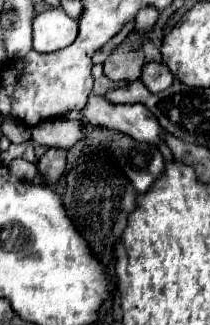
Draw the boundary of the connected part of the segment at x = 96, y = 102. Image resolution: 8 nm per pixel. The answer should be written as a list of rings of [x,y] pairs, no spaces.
[[[93,93],[89,95],[83,109],[71,109],[57,119],[83,121],[85,125],[115,129],[135,137],[137,141],[147,141],[149,145],[157,145],[163,141],[159,121],[143,105],[117,105],[107,101],[107,97]]]

